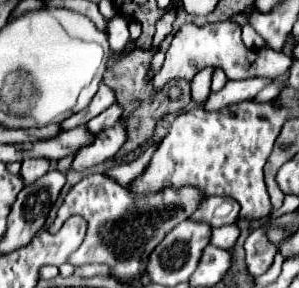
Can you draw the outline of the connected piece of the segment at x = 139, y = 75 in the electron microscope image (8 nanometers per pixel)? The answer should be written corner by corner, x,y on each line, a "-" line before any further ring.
135,51
131,55
127,55
121,63
117,63
113,69
107,71
107,75
103,77
103,83
109,85
113,91
115,91
115,97
117,97
117,103
123,107
123,123
125,123
125,129
127,129
127,141
123,143
123,147
119,149
119,153
113,157
113,159
119,159
131,151
135,151
139,145
143,145
147,139
153,137
153,131
155,131
155,119
167,115
167,113
175,113
175,111
181,111
183,107
187,107
187,103
191,101
191,95
189,95
189,83
179,79
177,85
181,87
181,97
177,101
169,101
169,99
157,99
153,95
155,87
153,87
153,81
147,79
147,73
149,73
151,65
149,65
149,53
145,51

